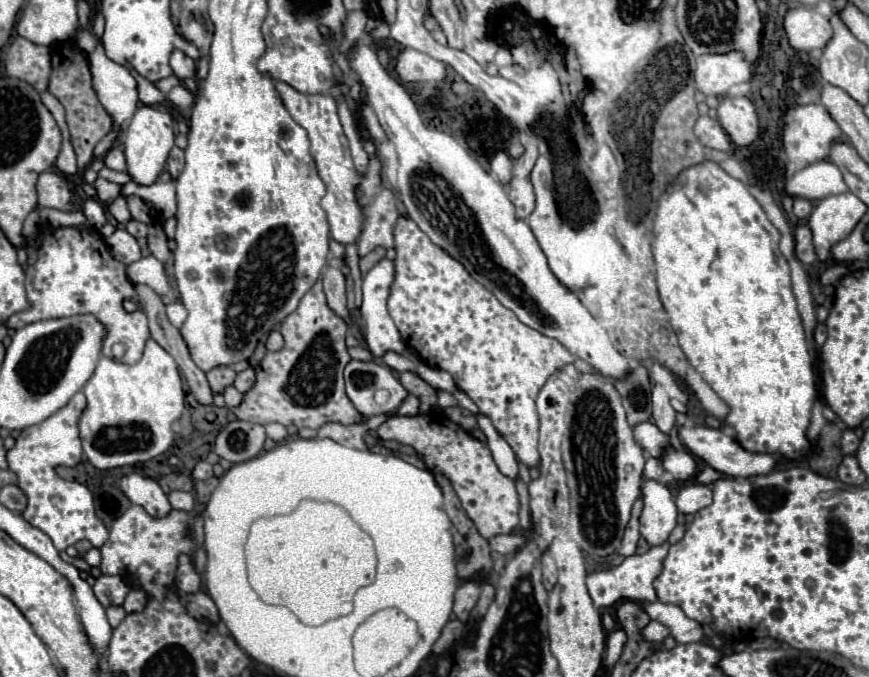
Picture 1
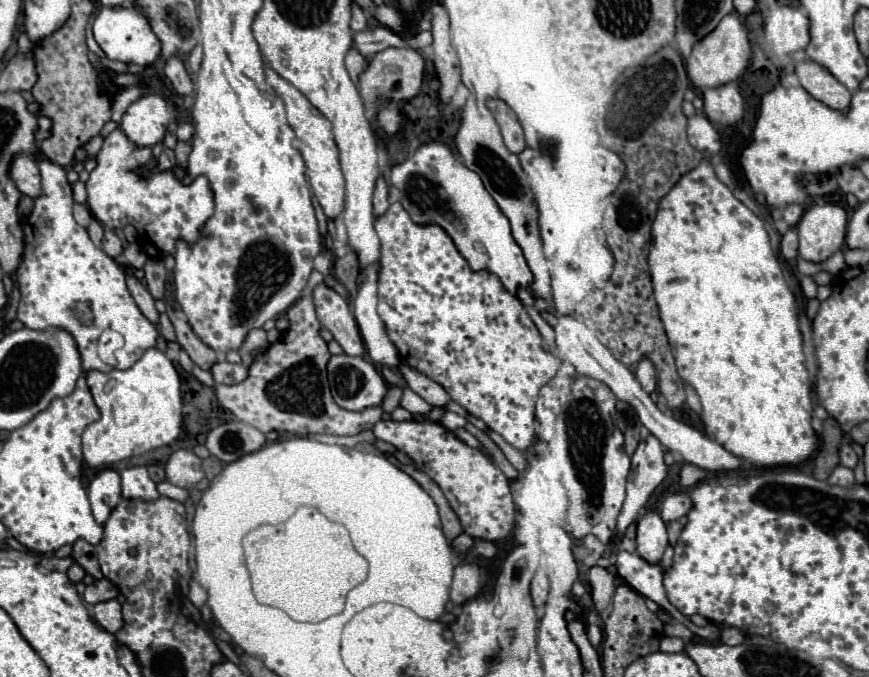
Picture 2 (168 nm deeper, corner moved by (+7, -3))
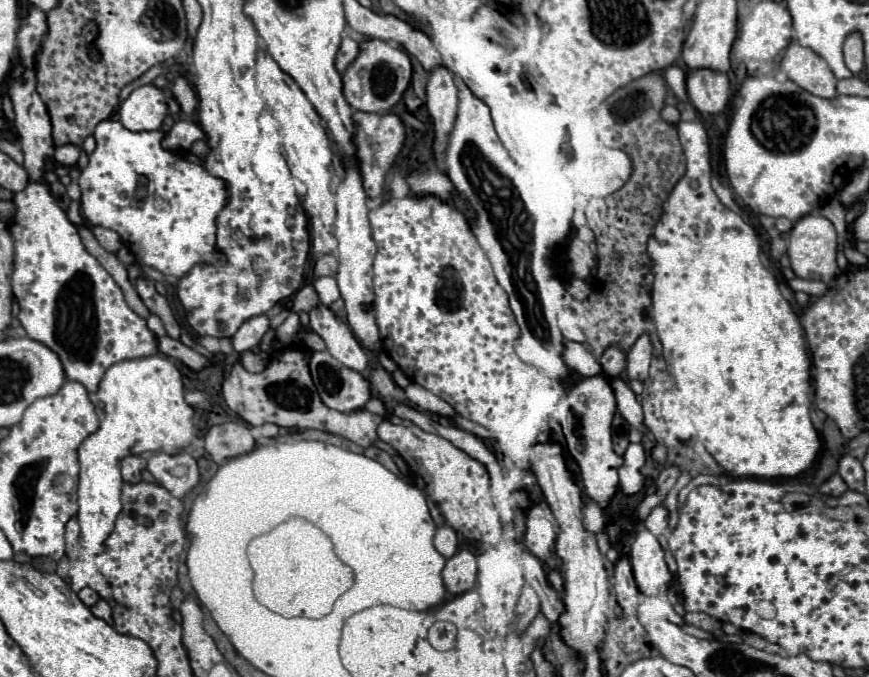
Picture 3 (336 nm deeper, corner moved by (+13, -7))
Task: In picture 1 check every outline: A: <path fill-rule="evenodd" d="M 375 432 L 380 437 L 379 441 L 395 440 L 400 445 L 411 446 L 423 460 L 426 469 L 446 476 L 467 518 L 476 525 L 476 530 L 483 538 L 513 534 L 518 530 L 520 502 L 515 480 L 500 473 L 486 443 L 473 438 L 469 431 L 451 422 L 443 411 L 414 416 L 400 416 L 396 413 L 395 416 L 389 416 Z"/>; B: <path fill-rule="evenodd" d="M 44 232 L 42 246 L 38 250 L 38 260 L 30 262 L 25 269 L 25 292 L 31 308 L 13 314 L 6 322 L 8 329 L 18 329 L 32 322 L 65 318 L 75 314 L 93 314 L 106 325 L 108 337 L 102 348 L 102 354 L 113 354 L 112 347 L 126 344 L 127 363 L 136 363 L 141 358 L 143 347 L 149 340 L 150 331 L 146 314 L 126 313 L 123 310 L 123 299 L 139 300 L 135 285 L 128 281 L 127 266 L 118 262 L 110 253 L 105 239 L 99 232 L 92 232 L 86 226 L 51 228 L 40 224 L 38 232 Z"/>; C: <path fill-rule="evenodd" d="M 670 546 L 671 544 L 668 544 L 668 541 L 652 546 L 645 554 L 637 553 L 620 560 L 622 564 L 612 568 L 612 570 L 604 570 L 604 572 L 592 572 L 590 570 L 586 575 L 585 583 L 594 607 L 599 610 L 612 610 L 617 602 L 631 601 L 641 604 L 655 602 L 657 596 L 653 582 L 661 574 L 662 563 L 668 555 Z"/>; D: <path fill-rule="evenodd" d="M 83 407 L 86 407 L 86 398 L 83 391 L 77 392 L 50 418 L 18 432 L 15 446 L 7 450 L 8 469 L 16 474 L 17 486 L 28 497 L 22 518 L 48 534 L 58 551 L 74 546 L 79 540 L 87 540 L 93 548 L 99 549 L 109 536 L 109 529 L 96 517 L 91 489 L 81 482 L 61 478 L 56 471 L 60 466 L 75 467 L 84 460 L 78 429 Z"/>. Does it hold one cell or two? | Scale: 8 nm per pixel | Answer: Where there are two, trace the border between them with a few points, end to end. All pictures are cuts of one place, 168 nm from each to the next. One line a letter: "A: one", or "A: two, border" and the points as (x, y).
A: one
B: one
C: one
D: one

